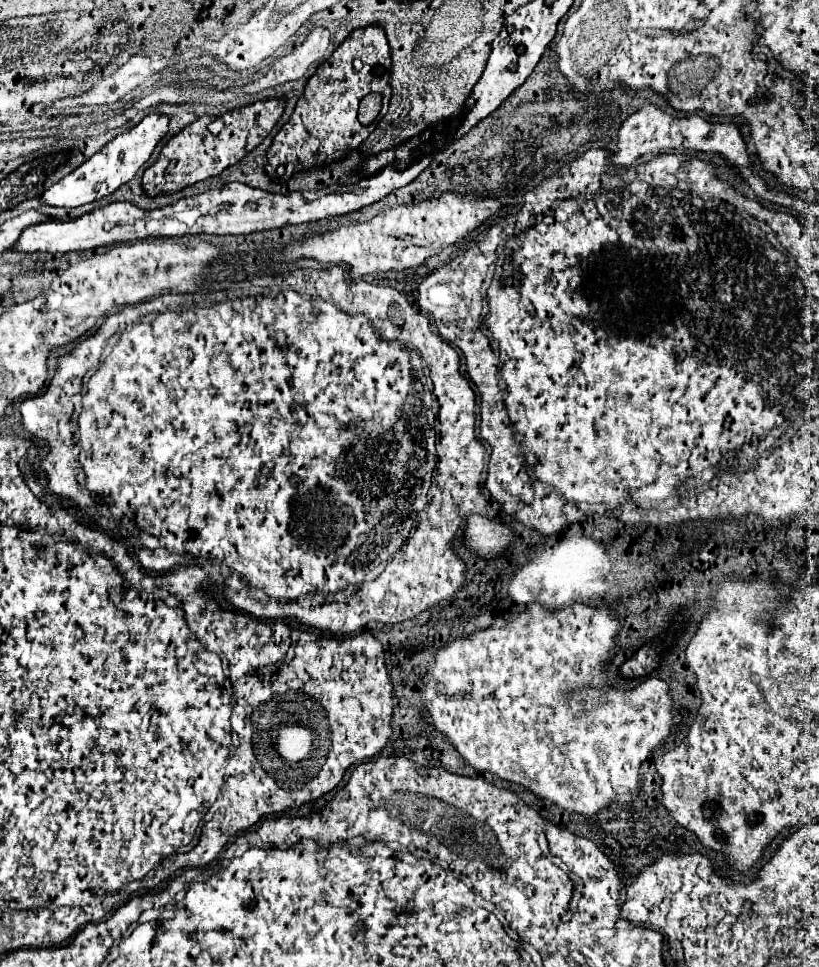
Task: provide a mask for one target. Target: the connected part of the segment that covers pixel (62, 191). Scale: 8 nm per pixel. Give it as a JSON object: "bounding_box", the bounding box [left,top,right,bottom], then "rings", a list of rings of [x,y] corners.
{"bounding_box":[40,113,170,209],"rings":[[[152,113],[152,115],[144,117],[136,127],[132,127],[130,131],[114,137],[102,151],[98,151],[86,163],[82,163],[72,173],[68,173],[64,179],[54,183],[50,189],[46,189],[40,195],[40,203],[50,205],[50,207],[72,209],[72,207],[80,207],[84,203],[92,203],[96,199],[102,199],[102,197],[114,193],[124,183],[128,183],[138,173],[138,169],[150,159],[154,147],[166,135],[168,123],[170,123],[170,119],[166,115]]]}

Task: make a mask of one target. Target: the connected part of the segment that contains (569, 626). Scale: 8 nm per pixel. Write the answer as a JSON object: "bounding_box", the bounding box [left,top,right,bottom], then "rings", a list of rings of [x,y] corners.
{"bounding_box":[426,603,672,817],"rings":[[[578,603],[578,605],[550,613],[540,605],[532,605],[526,613],[520,613],[518,619],[512,619],[512,621],[498,619],[486,631],[478,631],[466,639],[454,639],[454,641],[446,643],[444,647],[440,647],[436,651],[436,659],[428,667],[428,673],[436,681],[436,697],[434,697],[434,701],[430,701],[426,705],[426,709],[432,715],[434,727],[438,731],[442,731],[452,741],[452,745],[458,749],[458,753],[474,769],[490,771],[490,773],[496,773],[500,779],[524,785],[526,789],[530,789],[538,797],[548,799],[566,811],[574,811],[574,813],[590,817],[590,815],[596,815],[598,811],[602,811],[612,801],[622,803],[622,805],[630,805],[632,799],[638,795],[638,789],[640,789],[640,779],[638,779],[640,765],[648,759],[650,751],[670,735],[672,699],[670,699],[668,683],[662,681],[660,677],[654,677],[654,675],[644,677],[638,687],[628,689],[624,693],[618,691],[618,693],[610,695],[608,691],[604,691],[604,683],[606,683],[604,667],[610,661],[608,651],[614,647],[614,637],[620,629],[622,629],[622,623],[616,619],[616,615],[610,609],[592,609],[588,605]]]}

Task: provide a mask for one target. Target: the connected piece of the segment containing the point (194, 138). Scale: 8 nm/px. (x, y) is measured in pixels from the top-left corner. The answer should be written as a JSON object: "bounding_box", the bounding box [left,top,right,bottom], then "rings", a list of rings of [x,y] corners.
{"bounding_box":[142,99,284,197],"rings":[[[284,99],[256,101],[254,105],[234,109],[220,117],[220,121],[224,123],[224,129],[218,135],[212,135],[208,131],[208,123],[212,123],[214,117],[196,119],[192,125],[184,127],[178,135],[174,135],[160,151],[158,161],[144,171],[144,177],[142,177],[144,193],[150,197],[158,197],[164,193],[176,193],[188,185],[220,175],[224,169],[238,163],[246,153],[250,153],[254,147],[258,147],[268,137],[272,127],[282,117],[282,111],[284,111]]]}

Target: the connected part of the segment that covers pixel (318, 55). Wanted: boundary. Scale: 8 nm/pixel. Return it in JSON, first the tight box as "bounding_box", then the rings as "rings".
{"bounding_box":[242,27,330,93],"rings":[[[314,27],[306,41],[296,47],[290,55],[276,61],[276,69],[270,69],[258,83],[242,87],[244,93],[258,93],[268,87],[284,85],[286,81],[296,81],[306,75],[314,61],[320,61],[330,45],[330,33],[324,27]]]}

